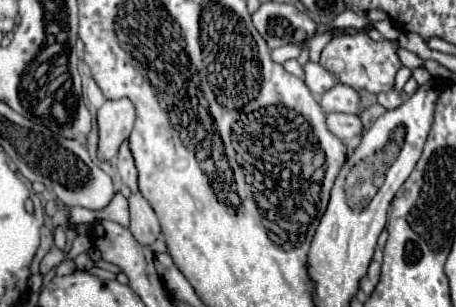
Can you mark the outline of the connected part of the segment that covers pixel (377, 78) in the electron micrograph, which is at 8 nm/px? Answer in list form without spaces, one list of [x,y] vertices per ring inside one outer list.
[[[342,35],[334,37],[322,51],[320,55],[320,65],[332,71],[332,75],[356,89],[356,91],[370,91],[370,93],[380,93],[380,91],[390,91],[394,87],[394,77],[396,71],[402,67],[402,61],[398,57],[398,41],[374,41],[368,35]]]

